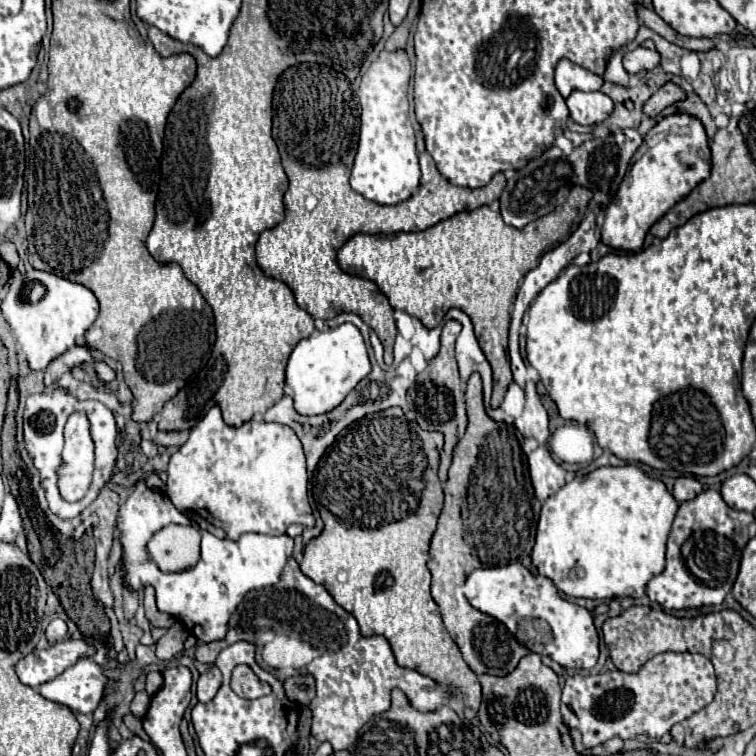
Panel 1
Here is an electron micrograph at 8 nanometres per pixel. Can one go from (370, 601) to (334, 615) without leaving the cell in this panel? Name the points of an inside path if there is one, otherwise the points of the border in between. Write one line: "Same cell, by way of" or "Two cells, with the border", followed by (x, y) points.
Two cells, with the border (315, 581), (327, 589), (327, 592), (331, 594), (341, 608), (353, 614), (359, 623), (363, 636), (381, 635), (386, 638)

